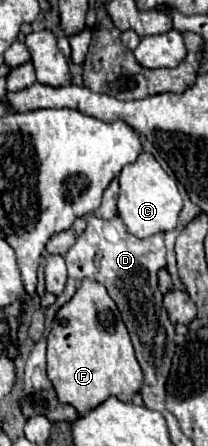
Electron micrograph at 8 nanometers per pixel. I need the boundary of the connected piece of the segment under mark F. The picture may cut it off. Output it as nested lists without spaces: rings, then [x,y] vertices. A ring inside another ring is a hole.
[[[83,280],[79,284],[75,296],[57,312],[51,334],[47,338],[46,359],[47,375],[55,386],[57,398],[63,404],[71,404],[81,414],[91,412],[93,408],[103,404],[109,396],[115,396],[121,402],[131,402],[133,394],[139,392],[139,388],[143,384],[143,372],[135,358],[133,344],[131,344],[127,328],[119,316],[119,310],[115,306],[115,302],[109,298],[107,290],[93,280]]]

